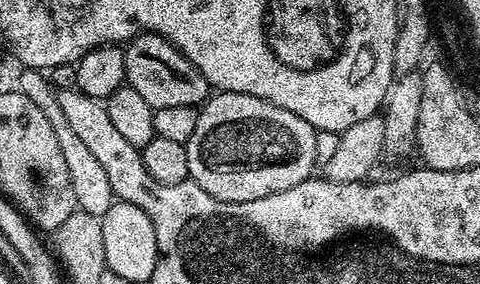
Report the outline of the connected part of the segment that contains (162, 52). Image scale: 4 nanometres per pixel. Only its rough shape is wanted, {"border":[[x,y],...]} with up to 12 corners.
{"border":[[140,32],[124,76],[153,110],[199,107],[202,72],[174,44]]}

